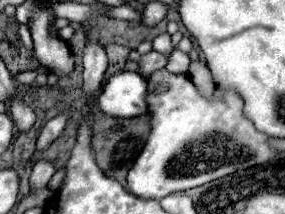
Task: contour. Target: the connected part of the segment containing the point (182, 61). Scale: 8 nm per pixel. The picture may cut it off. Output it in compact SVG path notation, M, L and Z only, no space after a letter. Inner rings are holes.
M175 50L175 52L169 56L167 70L173 72L173 74L187 74L189 64L191 64L189 54L185 54L185 52L181 52L181 50Z

